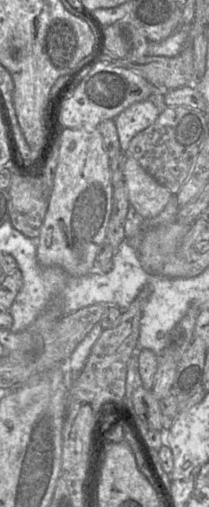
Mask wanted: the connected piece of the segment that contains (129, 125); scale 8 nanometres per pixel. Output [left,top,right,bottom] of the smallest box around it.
[114,99,159,152]

